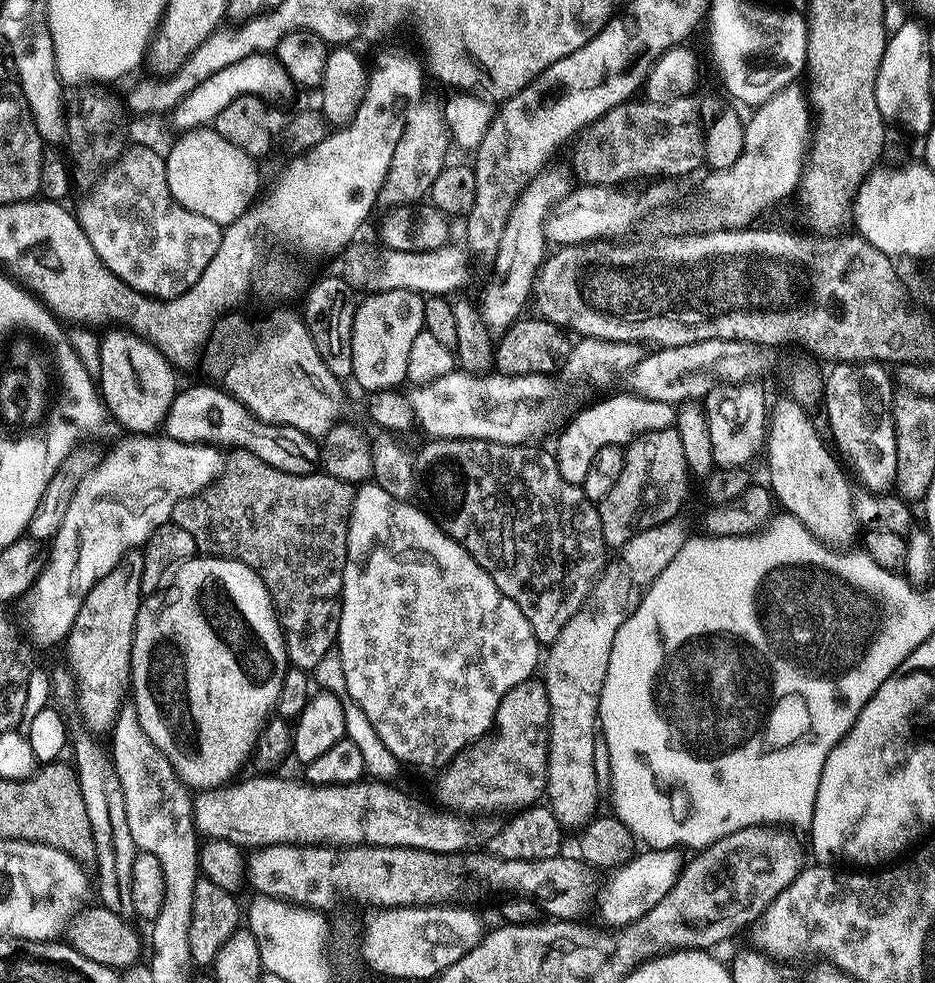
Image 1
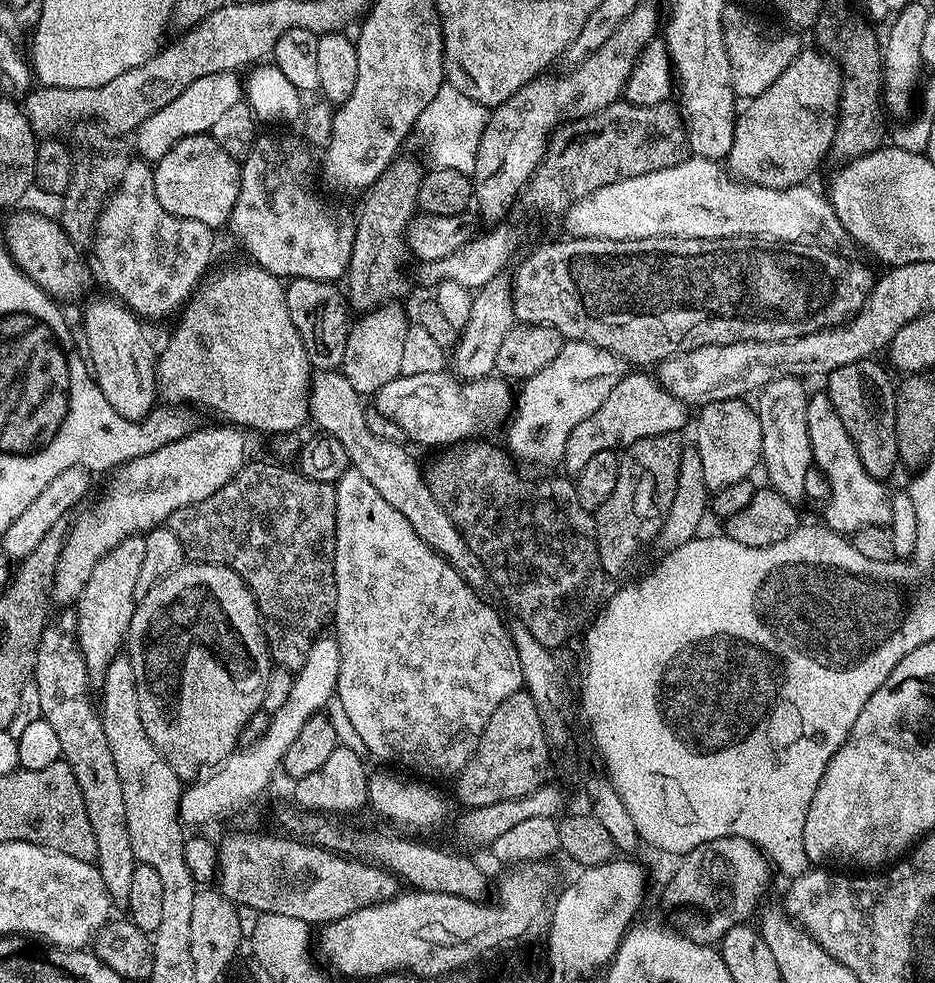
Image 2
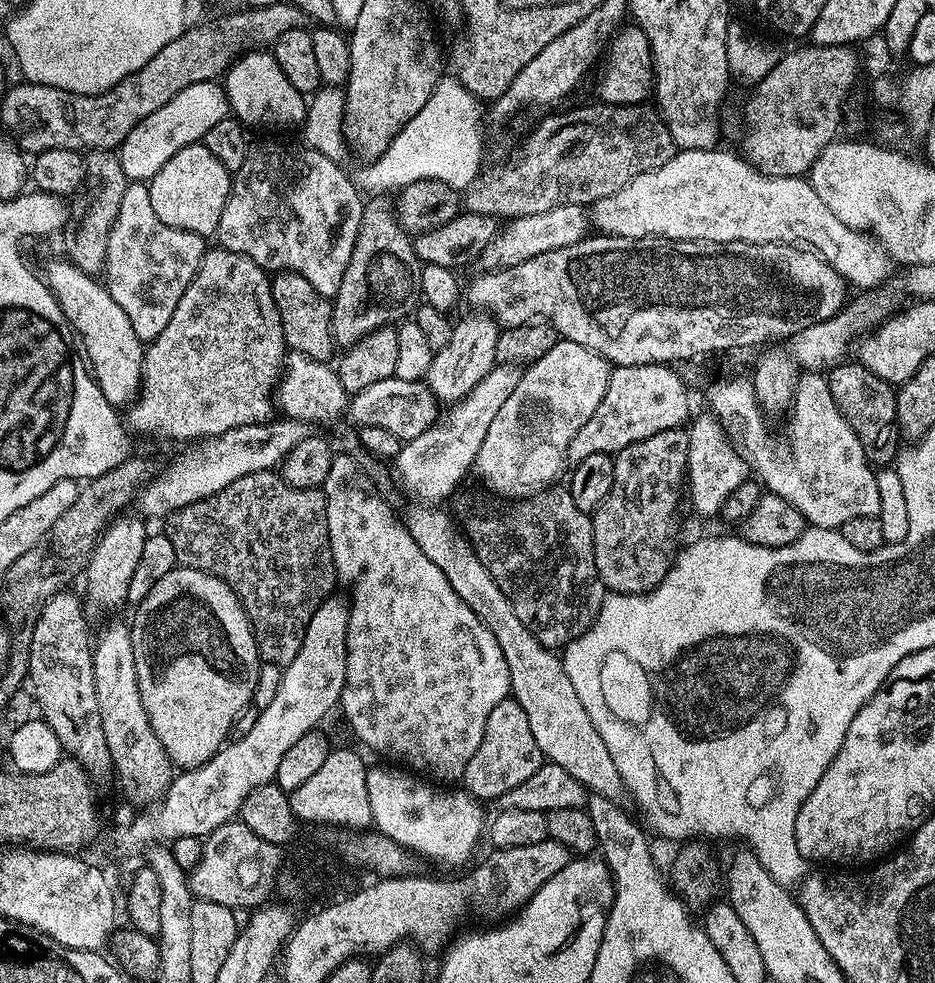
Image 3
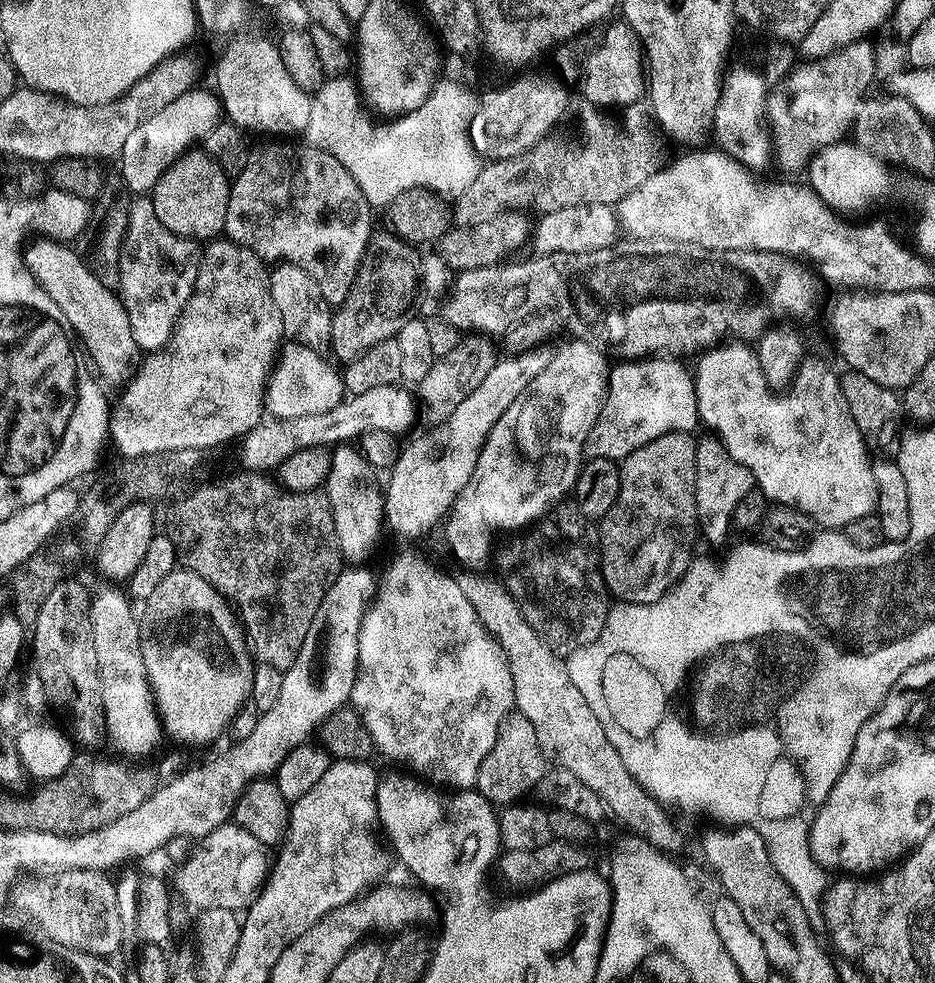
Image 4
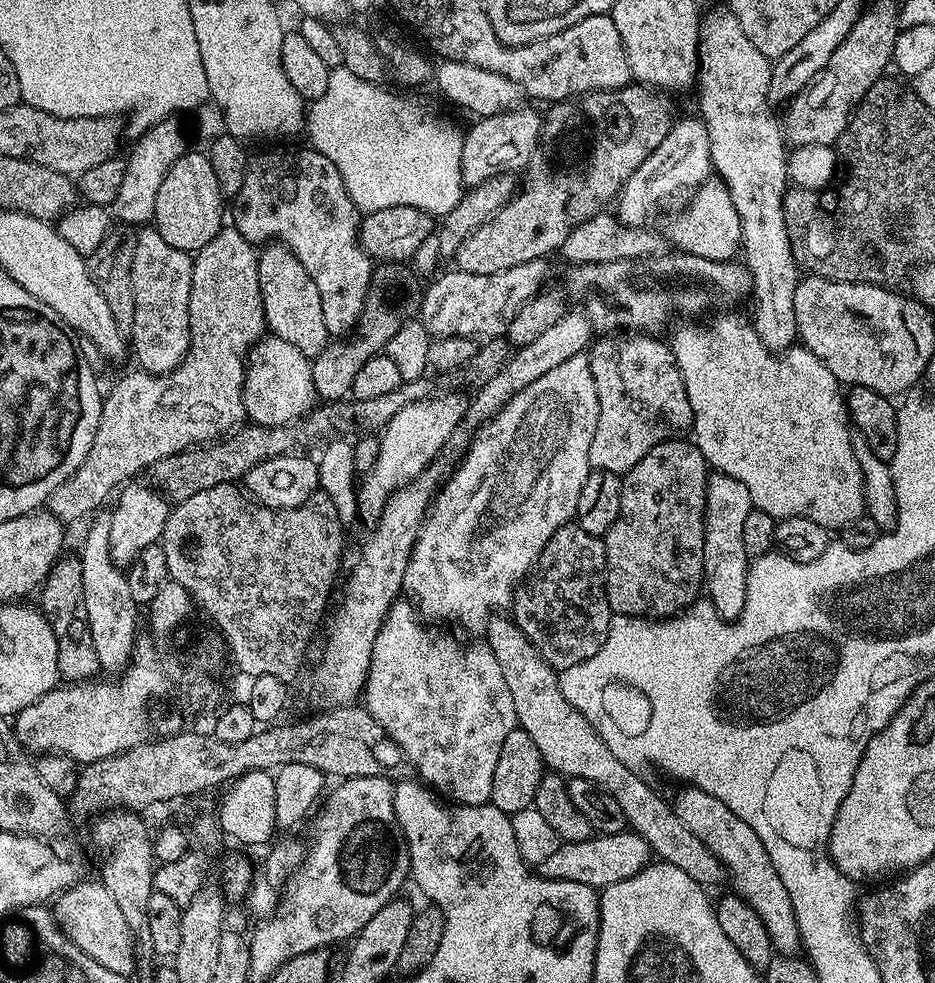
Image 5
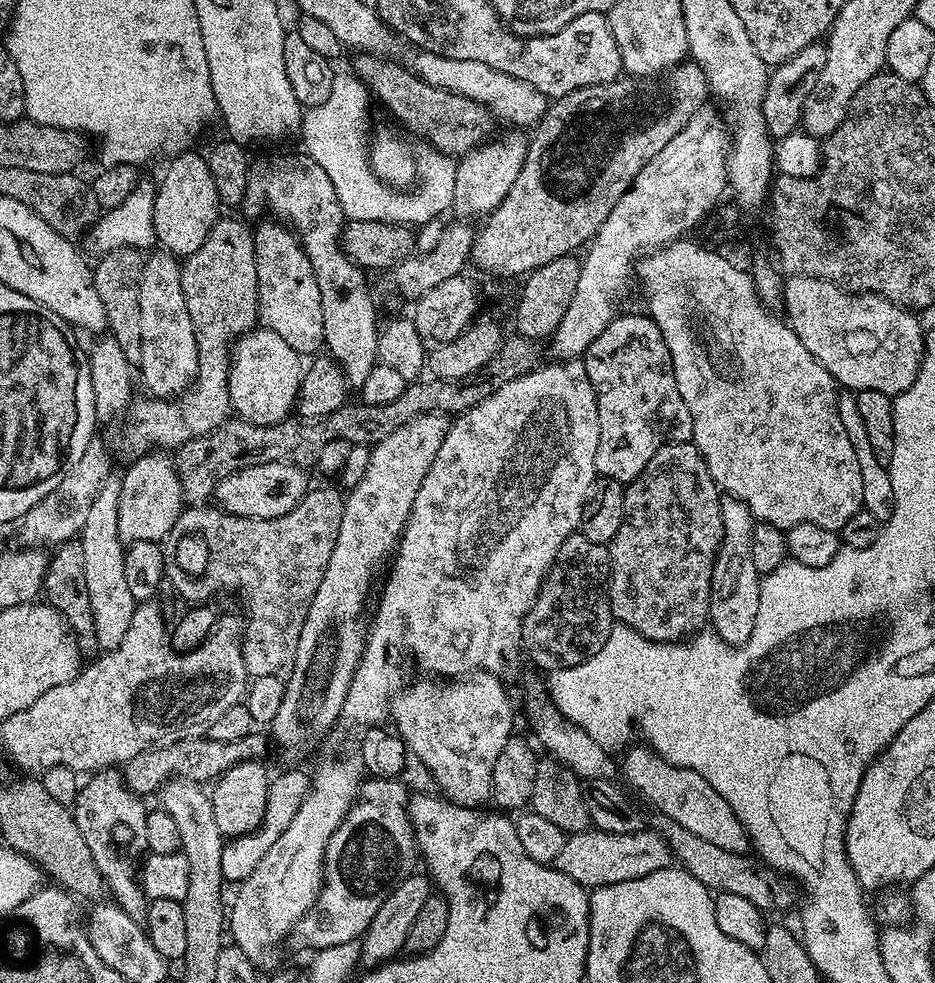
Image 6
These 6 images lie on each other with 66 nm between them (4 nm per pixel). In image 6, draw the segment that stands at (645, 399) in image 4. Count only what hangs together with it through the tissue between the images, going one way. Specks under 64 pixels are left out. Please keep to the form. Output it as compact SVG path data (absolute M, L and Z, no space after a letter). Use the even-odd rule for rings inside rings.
M617 314L612 321L590 342L590 346L582 357L586 370L590 374L590 382L594 386L594 394L598 402L598 454L596 470L600 476L614 478L619 484L628 485L642 470L646 470L646 462L658 454L664 444L683 444L691 441L692 419L690 410L686 410L686 402L682 402L682 394L678 394L678 382L674 378L670 350L666 350L666 342L662 338L662 330L654 323L651 316L623 316Z

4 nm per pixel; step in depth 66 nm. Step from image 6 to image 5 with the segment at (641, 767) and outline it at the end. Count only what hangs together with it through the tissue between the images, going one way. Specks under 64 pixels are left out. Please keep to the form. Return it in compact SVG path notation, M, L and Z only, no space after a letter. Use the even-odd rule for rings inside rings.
M695 786L681 787L676 797L671 797L672 809L686 822L686 826L724 864L724 871L730 877L735 895L740 896L752 907L762 920L766 934L773 949L780 954L796 954L801 951L800 931L794 918L794 906L790 902L790 894L786 886L782 886L782 878L778 878L778 870L770 862L770 854L766 854L766 846L762 846L762 838L754 834L754 830L726 802L714 798L714 794L706 794L706 790Z

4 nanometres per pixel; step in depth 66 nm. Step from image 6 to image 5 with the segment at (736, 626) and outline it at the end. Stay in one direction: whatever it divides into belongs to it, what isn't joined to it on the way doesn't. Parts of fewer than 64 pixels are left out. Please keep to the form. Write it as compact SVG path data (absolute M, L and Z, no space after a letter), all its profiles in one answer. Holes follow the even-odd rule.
M714 486L712 496L724 500L706 500L704 507L704 584L707 599L718 610L718 614L729 622L736 621L742 614L746 602L746 586L748 585L748 566L750 557L746 550L746 542L742 540L742 529L746 527L746 517L754 507L750 498L750 490L742 490L736 486ZM726 494L736 494L736 506L726 510Z

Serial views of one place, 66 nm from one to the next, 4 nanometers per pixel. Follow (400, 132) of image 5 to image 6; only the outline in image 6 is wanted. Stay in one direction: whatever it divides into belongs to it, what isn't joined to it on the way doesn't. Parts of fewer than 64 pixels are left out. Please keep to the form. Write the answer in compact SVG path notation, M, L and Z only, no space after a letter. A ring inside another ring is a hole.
M351 71L339 73L338 83L332 89L332 96L322 102L322 106L307 109L301 122L299 135L304 136L303 151L326 174L330 182L334 182L334 190L338 194L338 202L342 202L342 210L348 220L381 220L387 224L419 226L436 217L443 217L452 206L454 198L454 174L457 161L451 156L435 150L419 153L418 185L411 190L393 190L372 173L368 164L368 148L364 131L368 128L368 100L370 93L363 86L354 85Z

